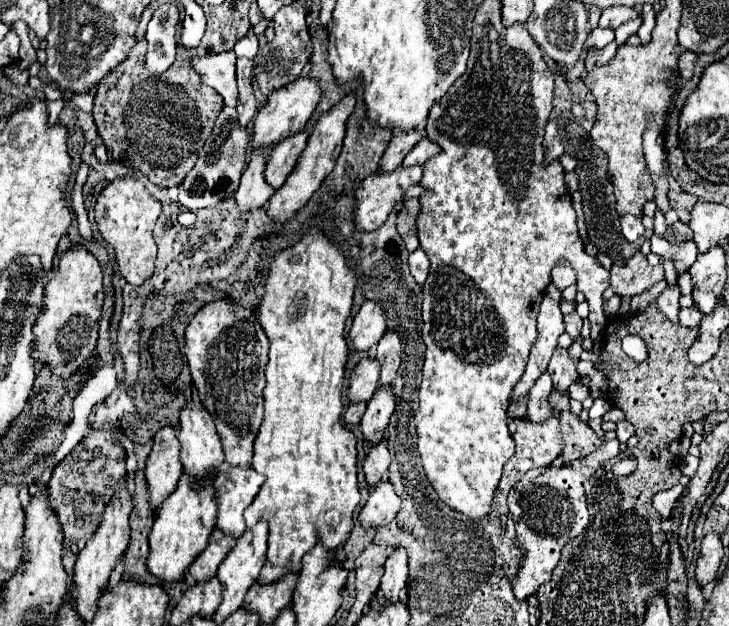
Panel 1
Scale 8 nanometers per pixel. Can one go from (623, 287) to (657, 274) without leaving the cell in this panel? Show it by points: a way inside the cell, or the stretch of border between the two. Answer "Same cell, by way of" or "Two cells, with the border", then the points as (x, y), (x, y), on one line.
Same cell, by way of (640, 285)

